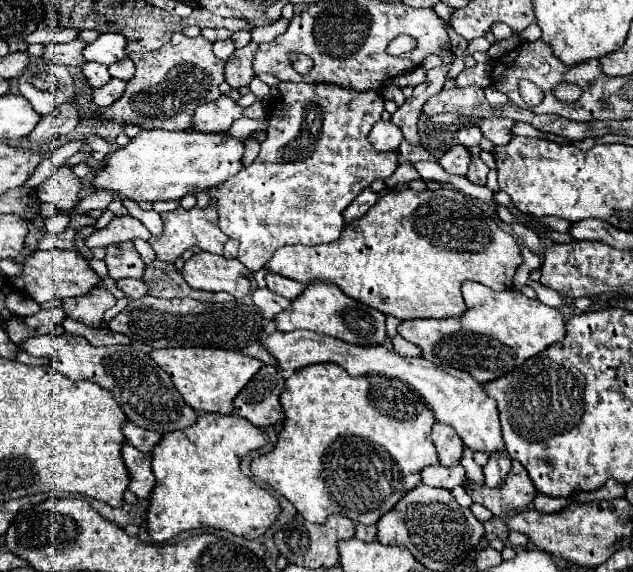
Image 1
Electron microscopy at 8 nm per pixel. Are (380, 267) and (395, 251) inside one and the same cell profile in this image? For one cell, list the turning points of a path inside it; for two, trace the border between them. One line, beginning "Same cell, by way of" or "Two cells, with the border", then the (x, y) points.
Same cell, by way of (386, 261)

